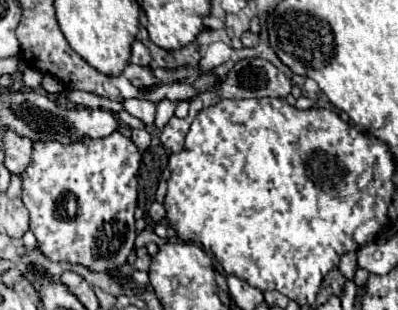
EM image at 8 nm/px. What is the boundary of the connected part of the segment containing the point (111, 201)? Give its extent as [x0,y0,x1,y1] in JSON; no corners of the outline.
[22,131,140,273]

